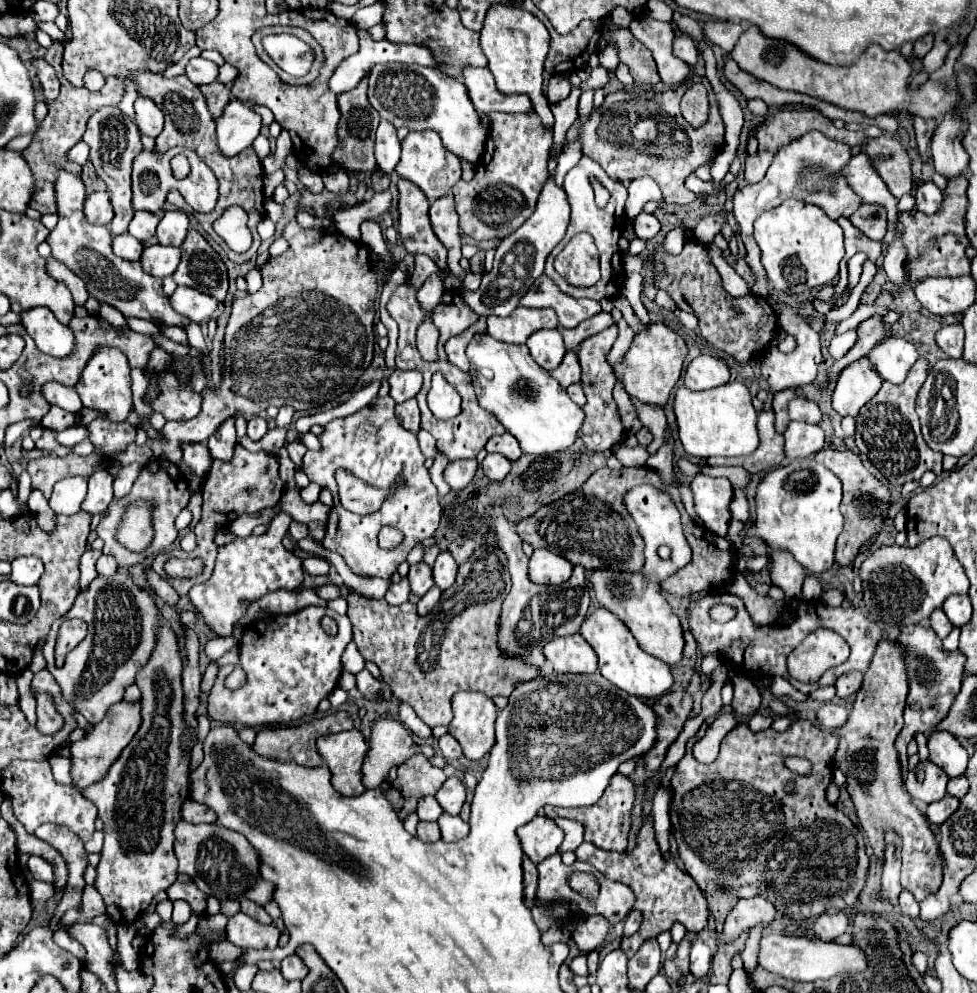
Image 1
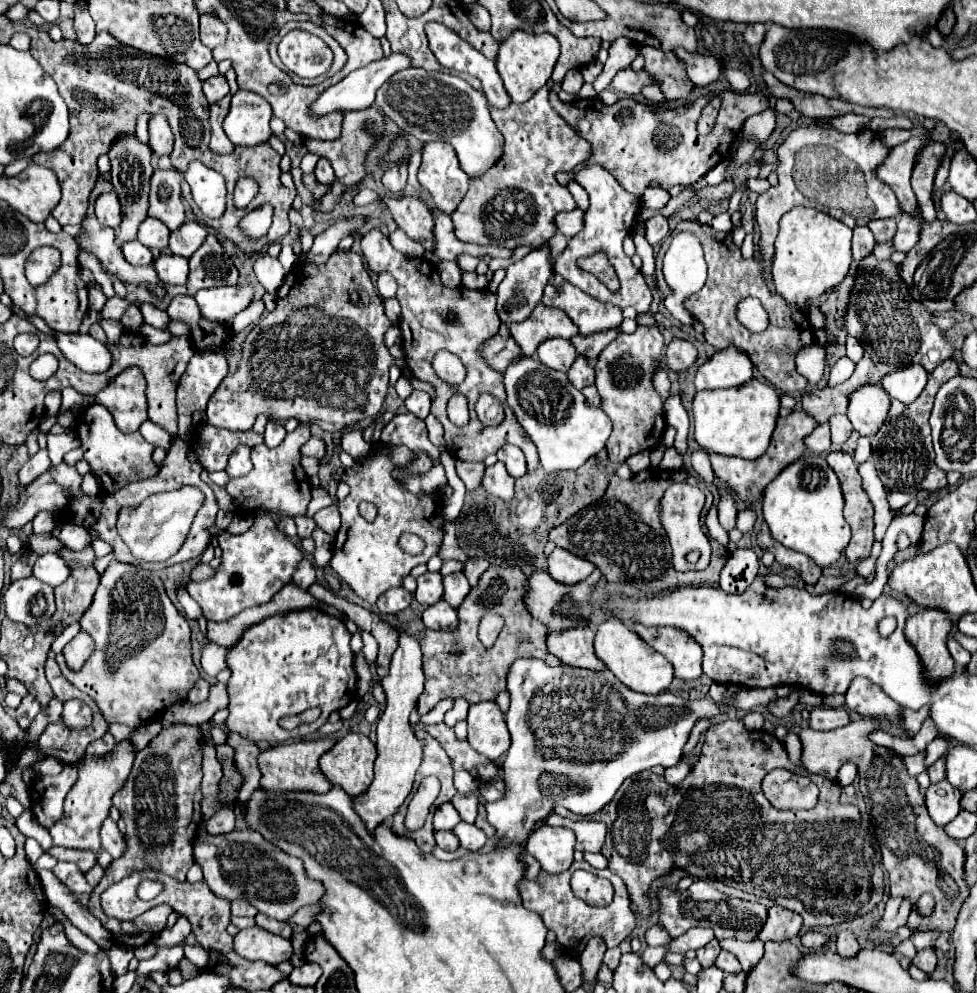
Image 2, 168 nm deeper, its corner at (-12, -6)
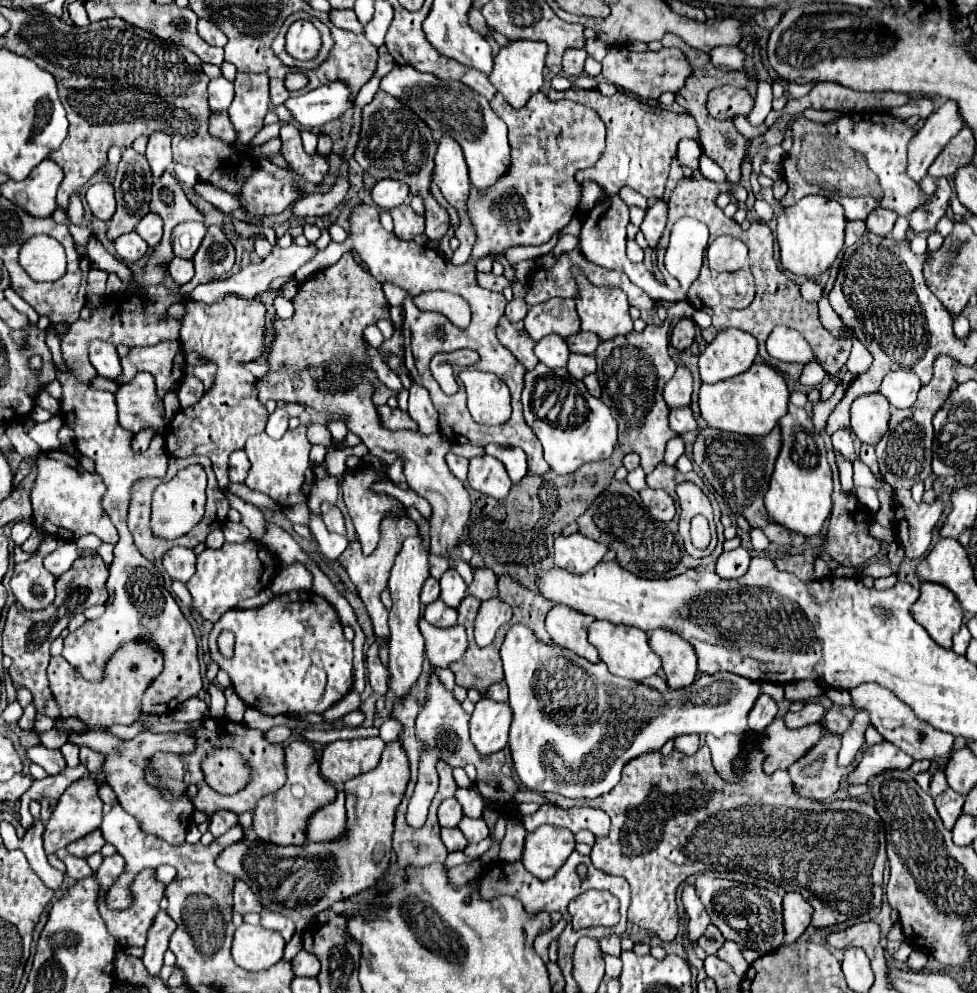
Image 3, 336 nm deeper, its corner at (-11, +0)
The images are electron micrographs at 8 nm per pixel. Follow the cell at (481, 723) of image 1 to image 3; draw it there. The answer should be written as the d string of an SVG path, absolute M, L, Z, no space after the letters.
M480 698L470 718L470 736L476 750L484 756L504 750L508 744L508 726L512 710L506 702Z

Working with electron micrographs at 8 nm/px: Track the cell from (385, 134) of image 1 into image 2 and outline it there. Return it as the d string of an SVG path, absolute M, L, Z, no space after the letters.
M407 164L395 166L383 174L383 186L389 192L403 192L405 184L407 184Z

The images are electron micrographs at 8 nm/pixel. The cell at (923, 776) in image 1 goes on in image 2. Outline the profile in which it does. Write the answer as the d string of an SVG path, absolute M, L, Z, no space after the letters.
M947 780L929 786L925 796L927 796L929 814L937 826L949 824L961 810L961 804L959 804L961 792L953 788Z

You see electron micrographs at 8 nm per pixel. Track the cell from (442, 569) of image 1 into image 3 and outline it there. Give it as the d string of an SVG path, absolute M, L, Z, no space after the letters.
M448 568L440 578L440 590L440 600L444 600L452 608L458 608L458 604L466 596L466 582L454 568Z

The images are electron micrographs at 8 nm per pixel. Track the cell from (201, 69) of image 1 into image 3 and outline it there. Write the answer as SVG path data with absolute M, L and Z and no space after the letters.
M216 78L210 80L208 84L208 102L212 110L228 110L232 98L234 98L234 84L228 82L226 78Z

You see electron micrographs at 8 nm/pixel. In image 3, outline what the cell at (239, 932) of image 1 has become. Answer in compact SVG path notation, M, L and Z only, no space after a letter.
M242 924L234 932L232 958L240 968L260 972L282 960L284 946L286 942L278 932L266 930L262 926Z

